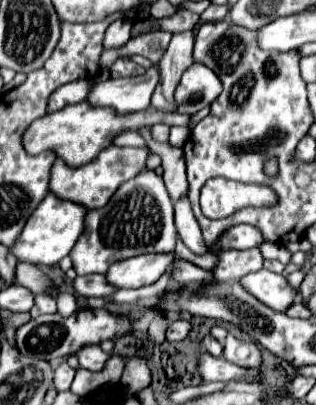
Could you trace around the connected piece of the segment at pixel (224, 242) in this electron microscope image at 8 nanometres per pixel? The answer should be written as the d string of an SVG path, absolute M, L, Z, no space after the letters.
M235 225L227 229L221 237L219 243L215 243L215 251L227 251L227 249L251 249L263 243L261 233L251 227L251 225Z

